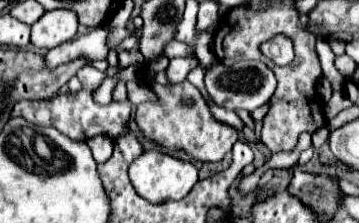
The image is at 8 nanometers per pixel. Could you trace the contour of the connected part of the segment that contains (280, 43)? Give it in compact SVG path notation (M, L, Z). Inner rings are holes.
M275 35L269 43L263 45L261 49L271 61L279 65L289 65L293 59L293 41L285 35Z

